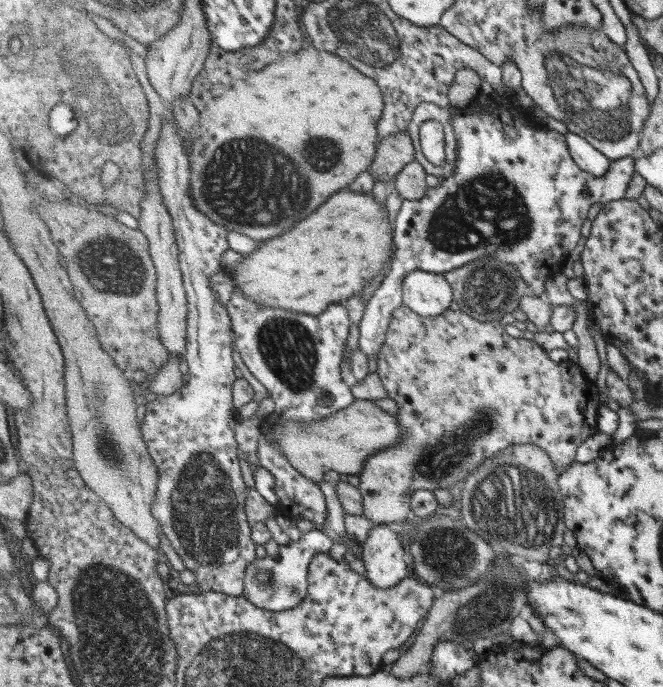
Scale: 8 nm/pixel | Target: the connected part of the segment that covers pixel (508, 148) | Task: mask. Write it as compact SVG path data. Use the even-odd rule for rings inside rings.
M483 95L478 98L476 107L470 105L455 108L454 112L456 116L454 117L454 128L455 133L458 136L458 162L455 166L454 176L445 178L439 187L430 188L428 194L423 199L405 199L402 202L400 211L398 212L395 221L396 250L393 253L393 260L391 260L392 265L390 267L389 274L387 274L387 278L381 282L381 286L375 290L375 294L373 294L368 301L367 308L365 308L365 316L363 316L363 320L359 326L360 336L358 339L358 348L363 350L372 362L375 361L377 354L381 352L385 344L385 340L387 340L390 330L390 322L394 316L395 310L403 305L403 284L406 281L407 276L410 276L411 273L414 271L427 271L430 273L446 274L452 270L461 269L463 266L469 265L475 260L499 258L500 262L505 262L510 266L515 266L515 269L519 269L519 271L521 271L521 275L523 275L523 278L526 278L527 283L529 283L530 294L546 298L547 280L550 280L551 277L556 275L556 272L562 268L562 265L565 264L565 261L569 258L569 256L571 256L571 252L577 248L577 242L581 240L581 228L583 228L583 222L587 220L587 214L589 214L591 206L595 206L595 204L604 205L609 201L625 199L627 190L633 183L634 178L638 176L635 164L640 156L645 155L639 153L615 162L613 176L600 179L597 176L593 176L590 172L583 170L577 163L575 163L573 156L570 154L569 147L567 147L568 143L565 135L540 126L534 126L533 122L529 120L529 115L519 114L519 112L515 114L515 112L513 112L513 110L509 110L509 108L511 108L511 100L509 100L509 104L498 104L498 98L487 100L487 98ZM585 187L589 190L589 194L586 198L583 198L583 196L581 196L581 191Z

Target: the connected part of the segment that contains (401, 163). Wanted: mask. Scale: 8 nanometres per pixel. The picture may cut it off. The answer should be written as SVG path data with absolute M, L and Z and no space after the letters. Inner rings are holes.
M410 132L383 137L377 147L374 165L368 170L375 181L395 181L398 174L411 162L416 161L416 149Z

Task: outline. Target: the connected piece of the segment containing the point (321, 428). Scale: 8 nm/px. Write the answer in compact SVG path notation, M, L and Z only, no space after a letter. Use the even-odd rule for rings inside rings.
M356 400L346 409L311 424L291 420L279 422L274 428L266 428L265 435L273 437L295 469L321 483L332 471L346 475L362 473L373 454L389 450L401 442L403 427L395 415L381 410L372 400Z

